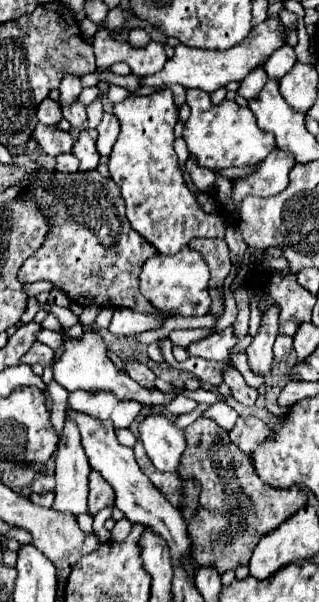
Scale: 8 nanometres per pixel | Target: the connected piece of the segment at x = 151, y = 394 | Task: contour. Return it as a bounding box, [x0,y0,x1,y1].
[53,330,175,405]

